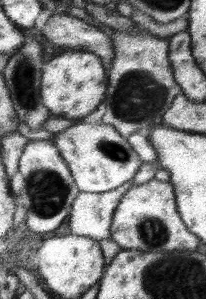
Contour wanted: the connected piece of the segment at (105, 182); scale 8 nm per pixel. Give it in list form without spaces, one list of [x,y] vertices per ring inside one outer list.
[[[80,121],[66,131],[55,134],[50,141],[66,161],[74,183],[81,192],[102,193],[116,189],[131,181],[143,165],[127,139],[117,133],[112,125],[90,125]]]

